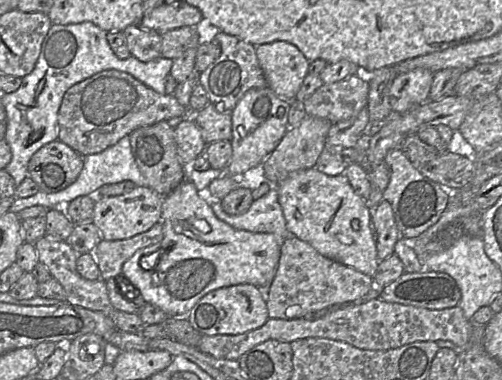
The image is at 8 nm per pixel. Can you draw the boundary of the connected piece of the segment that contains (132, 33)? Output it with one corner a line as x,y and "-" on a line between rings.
139,24
129,25
122,32
131,55
138,60
149,62
161,57
161,33
144,29

